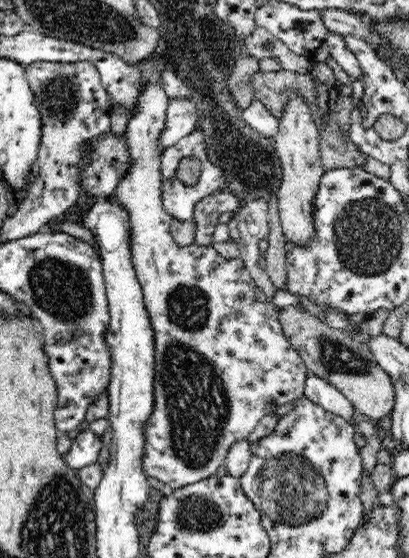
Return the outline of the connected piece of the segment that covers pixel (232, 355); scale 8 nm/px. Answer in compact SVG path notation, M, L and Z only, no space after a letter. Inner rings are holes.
M145 58L140 61L139 65L142 68L142 73L145 75L146 83L149 83L149 85L145 87L145 91L139 97L138 112L128 119L126 129L127 157L129 157L128 169L125 171L124 177L120 179L120 183L115 185L112 193L107 195L107 201L108 203L119 204L119 207L127 210L129 237L131 237L131 248L128 253L131 254L131 264L135 268L135 277L137 277L141 288L143 288L143 301L145 302L147 312L149 312L149 318L151 318L151 327L153 332L155 332L155 380L153 386L155 409L151 411L151 415L143 423L143 457L140 458L139 463L140 467L143 468L143 472L145 472L145 476L155 477L155 479L158 479L166 486L169 485L171 491L175 491L176 489L184 488L186 485L191 485L214 476L217 468L224 465L229 448L235 441L249 437L253 429L257 427L257 423L265 415L275 414L277 408L281 407L281 405L303 397L303 389L305 389L305 381L307 381L306 377L309 369L295 349L291 347L290 341L285 337L282 322L280 321L279 308L271 302L255 300L256 283L241 257L233 259L222 257L211 245L198 246L194 244L180 247L175 244L170 231L170 221L173 217L162 206L162 137L163 131L166 129L166 114L170 98L163 90L163 86L161 86L159 75L157 75L157 78L151 78L153 71L157 69L155 59Z

